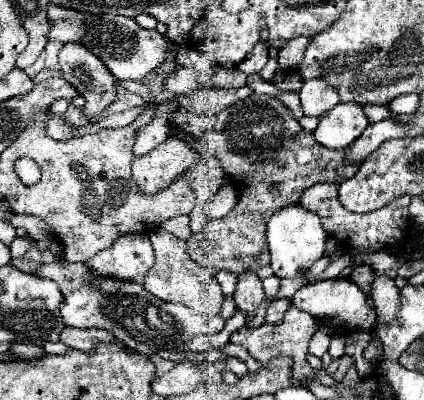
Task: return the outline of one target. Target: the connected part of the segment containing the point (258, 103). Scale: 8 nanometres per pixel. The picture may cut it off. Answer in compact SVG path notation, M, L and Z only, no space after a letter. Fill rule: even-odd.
M252 93L240 103L230 105L218 115L194 115L176 109L170 117L172 125L194 135L206 151L216 155L222 169L232 177L238 189L236 207L222 217L222 221L210 221L206 229L190 235L186 241L186 251L192 261L208 267L212 273L226 269L230 273L250 271L258 255L266 247L266 223L272 213L296 205L300 195L318 181L344 183L350 179L362 163L350 163L344 149L328 149L316 143L312 133L306 133L300 123L292 117L288 107L284 107L276 97ZM216 249L216 265L214 265Z

